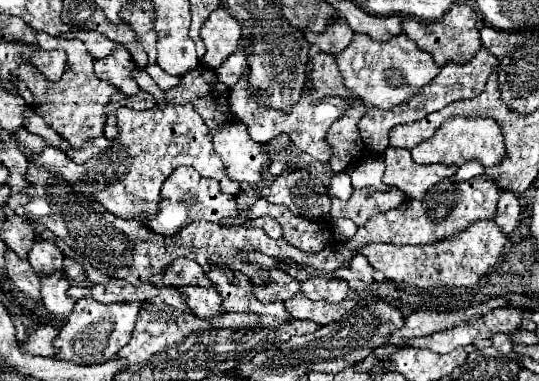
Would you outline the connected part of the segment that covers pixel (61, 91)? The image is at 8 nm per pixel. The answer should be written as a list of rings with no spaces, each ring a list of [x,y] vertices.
[[[36,32],[38,44],[42,48],[62,48],[68,54],[68,70],[58,82],[44,80],[44,76],[38,76],[34,68],[18,68],[16,76],[18,80],[26,82],[26,86],[32,90],[34,100],[32,110],[38,112],[46,124],[58,132],[64,140],[68,140],[74,148],[80,148],[86,140],[92,140],[96,136],[104,134],[104,124],[106,124],[106,114],[104,106],[110,102],[110,96],[118,90],[114,84],[108,84],[104,80],[98,80],[92,72],[92,56],[86,50],[86,46],[80,40],[62,40],[48,36],[44,32]]]

